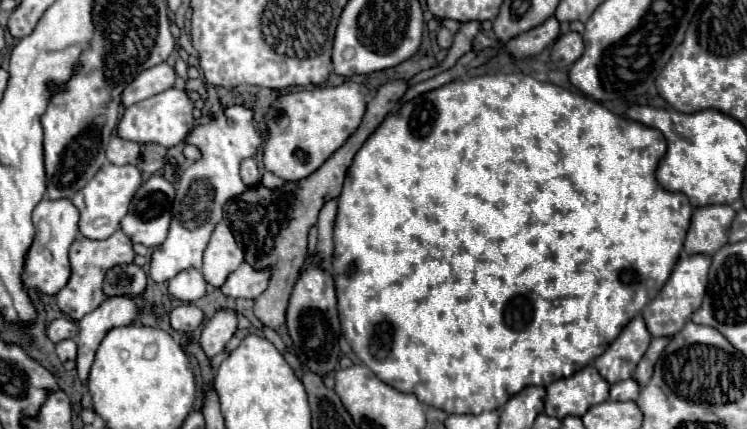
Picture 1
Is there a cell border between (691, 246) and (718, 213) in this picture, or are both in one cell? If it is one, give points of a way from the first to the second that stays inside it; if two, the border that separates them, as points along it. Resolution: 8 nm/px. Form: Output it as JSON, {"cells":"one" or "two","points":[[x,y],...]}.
{"cells":"one","points":[[700,236],[705,215]]}

